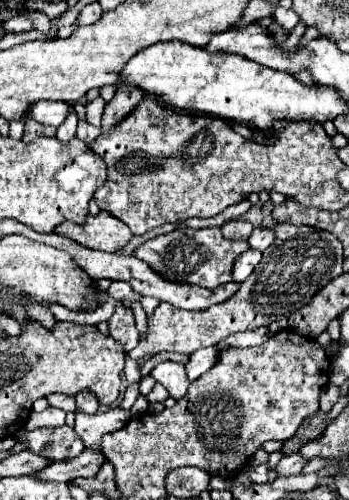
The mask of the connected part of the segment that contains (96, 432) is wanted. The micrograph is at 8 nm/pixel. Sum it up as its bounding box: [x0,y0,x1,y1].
[74,408,131,450]

